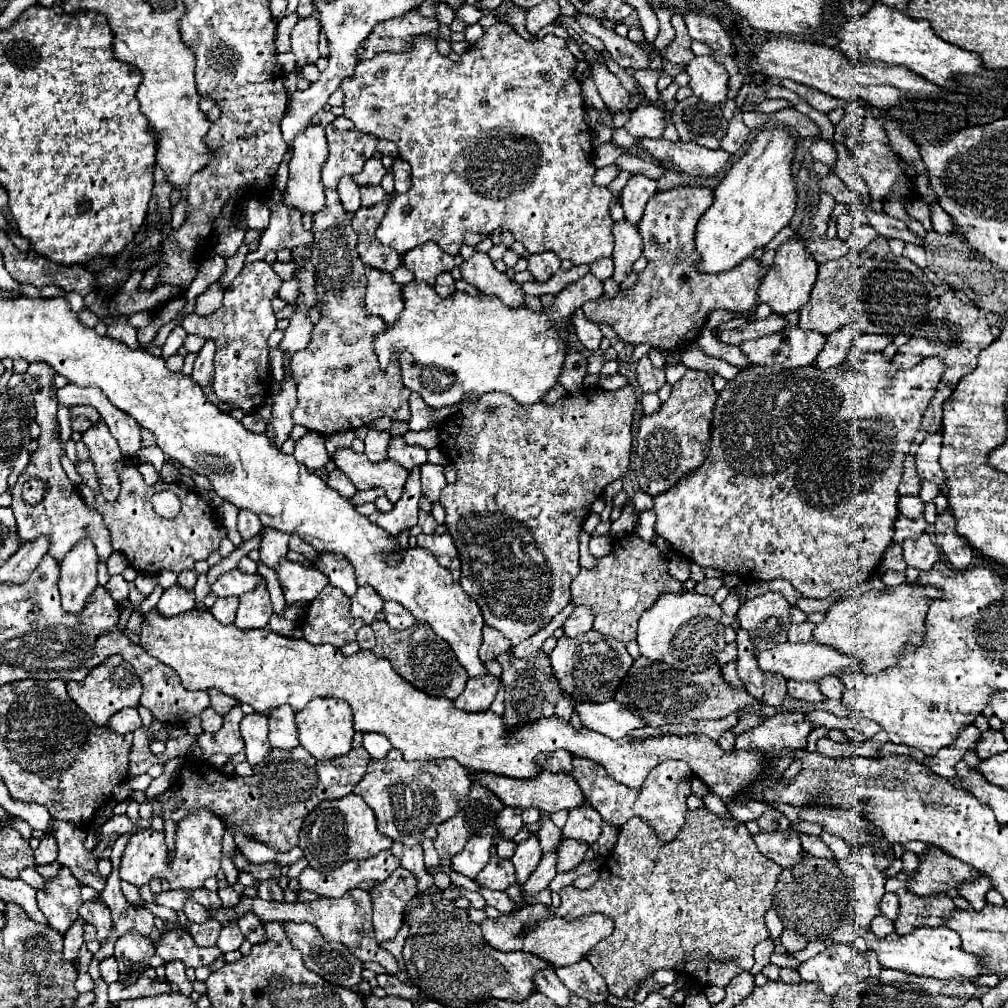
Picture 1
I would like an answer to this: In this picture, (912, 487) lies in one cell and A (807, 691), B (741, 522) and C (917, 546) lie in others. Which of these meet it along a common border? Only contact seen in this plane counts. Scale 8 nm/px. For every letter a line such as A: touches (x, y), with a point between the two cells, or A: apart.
A: apart
B: touches (901, 475)
C: apart

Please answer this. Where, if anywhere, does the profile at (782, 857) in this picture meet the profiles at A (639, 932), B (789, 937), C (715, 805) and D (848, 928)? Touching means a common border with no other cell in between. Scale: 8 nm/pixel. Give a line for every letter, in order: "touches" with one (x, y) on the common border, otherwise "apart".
A: touches (765, 855)
B: apart
C: apart
D: touches (797, 861)

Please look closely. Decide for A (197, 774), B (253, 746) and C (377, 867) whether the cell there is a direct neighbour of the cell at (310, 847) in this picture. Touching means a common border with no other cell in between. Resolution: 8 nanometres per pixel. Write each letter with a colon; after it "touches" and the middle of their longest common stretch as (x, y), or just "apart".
A: touches (313, 809)
B: apart
C: touches (347, 861)

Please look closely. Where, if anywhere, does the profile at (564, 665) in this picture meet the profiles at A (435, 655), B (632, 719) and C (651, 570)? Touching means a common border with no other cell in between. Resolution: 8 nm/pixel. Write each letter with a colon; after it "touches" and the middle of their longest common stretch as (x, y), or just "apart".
A: apart
B: touches (592, 702)
C: touches (609, 635)

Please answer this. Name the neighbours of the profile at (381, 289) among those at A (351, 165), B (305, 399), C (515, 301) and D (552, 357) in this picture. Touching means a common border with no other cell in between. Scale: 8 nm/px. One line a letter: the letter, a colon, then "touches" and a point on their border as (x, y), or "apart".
A: apart
B: touches (365, 303)
C: apart
D: touches (402, 308)

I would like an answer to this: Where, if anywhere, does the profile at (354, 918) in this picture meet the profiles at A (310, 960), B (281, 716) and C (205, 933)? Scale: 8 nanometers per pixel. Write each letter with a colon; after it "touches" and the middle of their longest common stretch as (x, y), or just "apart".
A: touches (325, 939)
B: apart
C: touches (217, 920)

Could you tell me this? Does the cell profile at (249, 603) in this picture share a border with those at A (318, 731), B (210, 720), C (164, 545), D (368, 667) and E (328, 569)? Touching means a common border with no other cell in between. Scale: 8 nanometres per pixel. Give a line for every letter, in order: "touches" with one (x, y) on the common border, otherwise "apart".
A: apart
B: apart
C: apart
D: touches (248, 628)
E: apart

